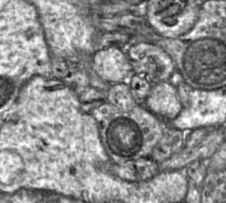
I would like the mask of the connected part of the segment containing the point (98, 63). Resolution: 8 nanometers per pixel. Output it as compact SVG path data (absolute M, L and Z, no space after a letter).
M118 47L96 51L92 56L92 65L97 75L109 84L127 82L133 75L126 50Z

